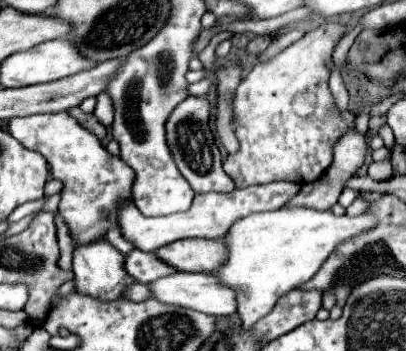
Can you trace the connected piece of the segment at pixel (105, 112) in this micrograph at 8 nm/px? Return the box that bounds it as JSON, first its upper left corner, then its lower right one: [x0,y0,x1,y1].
[95,93,113,127]

